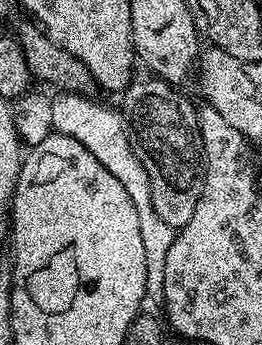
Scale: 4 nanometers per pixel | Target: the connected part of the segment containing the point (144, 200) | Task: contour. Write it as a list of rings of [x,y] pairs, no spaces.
[[[61,93],[58,99],[52,100],[54,132],[62,135],[73,135],[84,147],[88,147],[93,155],[111,173],[123,189],[127,189],[127,197],[131,197],[131,205],[135,205],[135,213],[139,213],[139,233],[143,233],[143,249],[147,257],[147,273],[150,280],[159,281],[165,272],[167,249],[171,249],[175,229],[155,213],[153,189],[149,184],[149,174],[137,159],[137,153],[131,146],[126,124],[122,116],[117,115],[109,107],[96,103],[85,93]]]

